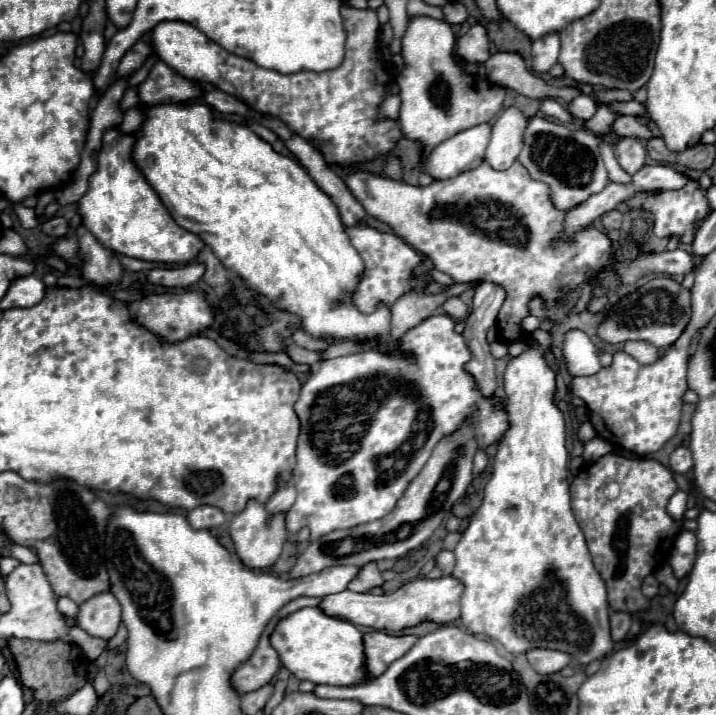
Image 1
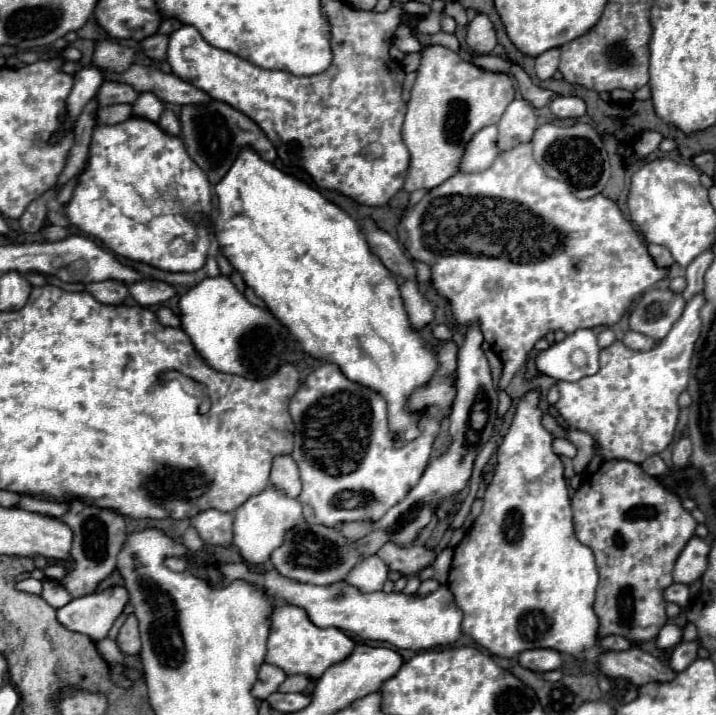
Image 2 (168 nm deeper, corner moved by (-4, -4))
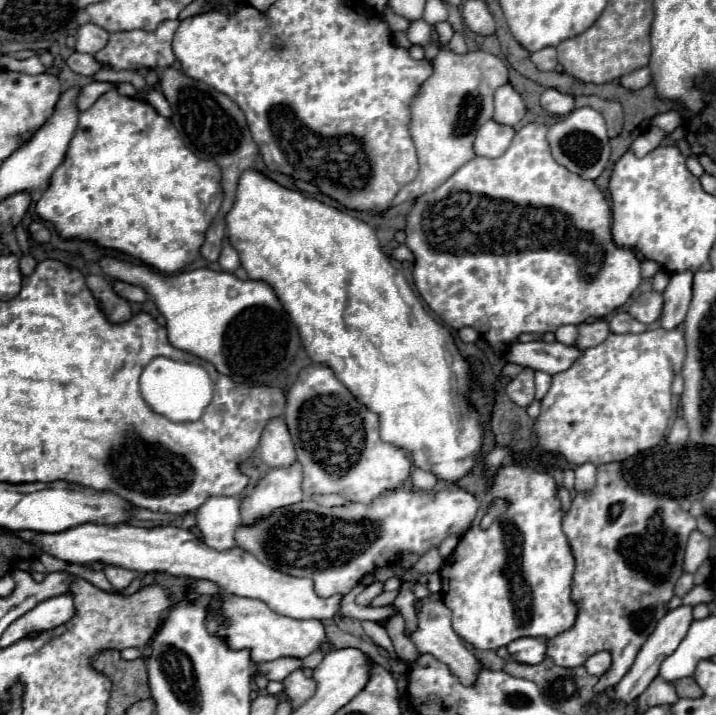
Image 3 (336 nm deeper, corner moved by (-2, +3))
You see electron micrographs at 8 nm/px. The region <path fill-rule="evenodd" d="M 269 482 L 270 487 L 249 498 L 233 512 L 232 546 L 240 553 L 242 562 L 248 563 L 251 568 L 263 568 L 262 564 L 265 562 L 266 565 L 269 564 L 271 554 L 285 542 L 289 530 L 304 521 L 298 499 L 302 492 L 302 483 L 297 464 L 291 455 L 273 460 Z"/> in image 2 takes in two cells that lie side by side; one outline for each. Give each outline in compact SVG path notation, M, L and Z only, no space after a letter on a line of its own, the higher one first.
M291 455L273 460L269 482L274 490L282 492L286 497L298 499L302 492L302 483L297 464Z
M268 487L236 508L233 518L232 546L240 553L242 562L248 563L251 568L263 568L265 562L269 564L271 554L285 542L289 530L304 521L299 499L286 497L273 487Z

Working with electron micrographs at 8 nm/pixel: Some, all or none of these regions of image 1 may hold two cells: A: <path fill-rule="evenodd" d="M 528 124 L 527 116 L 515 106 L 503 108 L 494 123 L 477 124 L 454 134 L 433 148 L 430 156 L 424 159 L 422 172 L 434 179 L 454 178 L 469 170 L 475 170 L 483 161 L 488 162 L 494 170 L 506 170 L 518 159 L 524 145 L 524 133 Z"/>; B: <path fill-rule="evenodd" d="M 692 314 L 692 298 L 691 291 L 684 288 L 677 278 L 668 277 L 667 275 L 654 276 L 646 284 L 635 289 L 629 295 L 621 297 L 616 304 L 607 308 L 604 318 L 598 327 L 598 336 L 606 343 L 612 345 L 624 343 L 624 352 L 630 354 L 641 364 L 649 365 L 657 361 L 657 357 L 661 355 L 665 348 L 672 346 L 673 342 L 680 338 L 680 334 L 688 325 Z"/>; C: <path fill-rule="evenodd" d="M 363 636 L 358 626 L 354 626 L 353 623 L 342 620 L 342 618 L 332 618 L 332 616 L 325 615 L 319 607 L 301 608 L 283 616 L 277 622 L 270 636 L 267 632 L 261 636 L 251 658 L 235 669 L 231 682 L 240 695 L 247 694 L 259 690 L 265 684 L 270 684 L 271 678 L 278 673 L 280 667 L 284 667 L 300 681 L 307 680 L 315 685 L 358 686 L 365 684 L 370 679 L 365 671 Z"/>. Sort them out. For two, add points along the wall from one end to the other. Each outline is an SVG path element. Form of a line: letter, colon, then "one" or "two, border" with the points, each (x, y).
A: two, border (492, 123), (489, 140), (484, 151), (484, 160)
B: two, border (624, 343), (627, 340), (645, 340), (655, 345), (661, 351)
C: two, border (269, 636), (270, 646), (278, 654), (279, 662), (282, 666)

